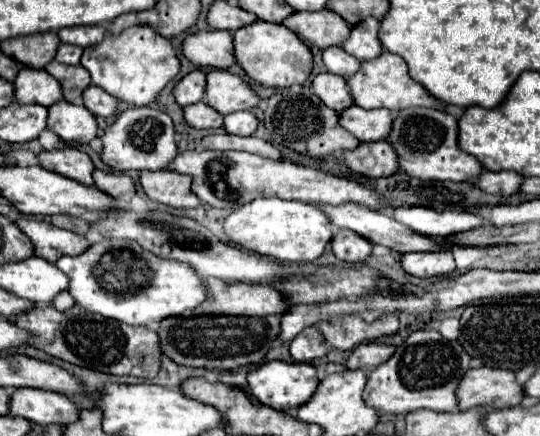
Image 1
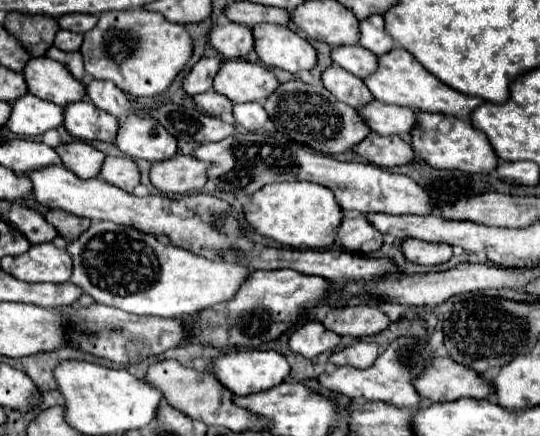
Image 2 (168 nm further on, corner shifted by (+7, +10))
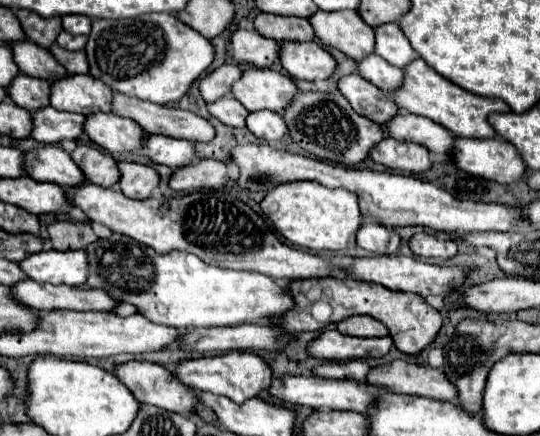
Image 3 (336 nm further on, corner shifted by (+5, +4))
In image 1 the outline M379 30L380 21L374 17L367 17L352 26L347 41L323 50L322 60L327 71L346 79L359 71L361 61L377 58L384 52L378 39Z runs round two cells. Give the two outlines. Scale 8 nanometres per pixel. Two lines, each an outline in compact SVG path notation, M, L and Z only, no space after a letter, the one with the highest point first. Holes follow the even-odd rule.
M367 17L351 27L347 41L342 42L341 49L360 61L377 58L384 52L378 39L379 30L380 21L374 17Z
M341 45L326 48L322 54L322 60L327 71L331 74L338 74L338 76L343 76L346 79L359 71L361 61L344 52Z

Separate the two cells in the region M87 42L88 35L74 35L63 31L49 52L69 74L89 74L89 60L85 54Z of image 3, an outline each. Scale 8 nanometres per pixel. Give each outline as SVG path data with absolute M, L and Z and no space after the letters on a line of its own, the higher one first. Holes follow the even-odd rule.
M60 32L58 38L56 39L56 43L58 46L61 46L65 50L69 51L78 51L85 49L86 43L88 42L88 35L74 35L68 34L68 32Z
M54 43L49 52L66 71L69 71L69 74L89 74L89 60L87 60L85 49L69 51L58 46L58 43Z

